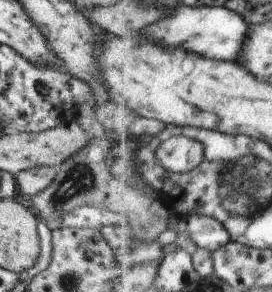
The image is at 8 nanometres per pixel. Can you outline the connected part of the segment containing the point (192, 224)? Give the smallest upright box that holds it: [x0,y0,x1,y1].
[187,213,233,252]

